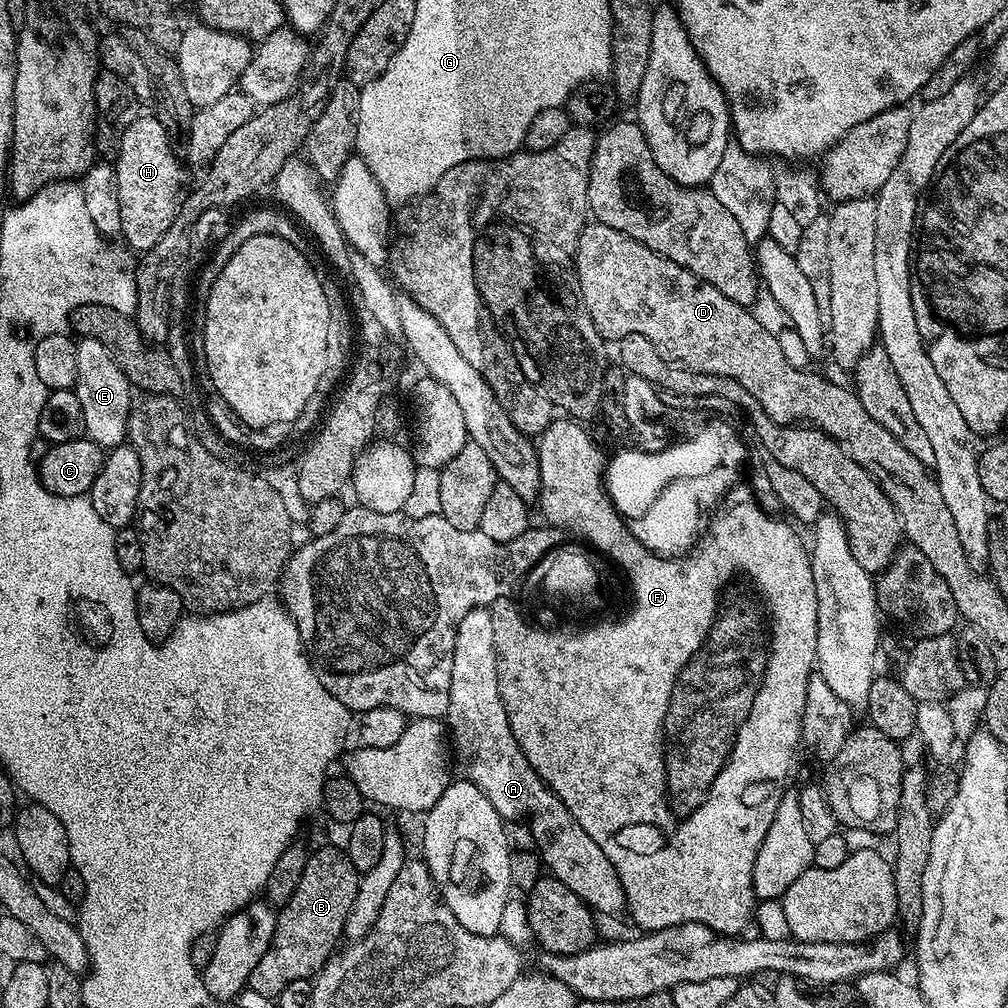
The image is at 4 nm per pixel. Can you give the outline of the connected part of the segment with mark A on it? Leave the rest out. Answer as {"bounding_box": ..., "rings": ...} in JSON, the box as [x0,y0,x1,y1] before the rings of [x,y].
{"bounding_box":[446,608,626,916],"rings":[[[475,608],[470,610],[470,614],[466,614],[466,618],[462,618],[462,622],[456,627],[456,637],[454,638],[454,666],[450,669],[450,706],[446,717],[446,727],[450,733],[450,744],[454,749],[454,760],[460,763],[463,779],[468,780],[471,784],[476,784],[478,790],[482,790],[482,794],[486,794],[486,798],[490,798],[490,806],[494,806],[494,810],[498,810],[498,814],[506,822],[512,820],[525,820],[528,823],[528,832],[532,835],[532,840],[537,844],[538,855],[542,861],[543,867],[547,869],[551,875],[555,876],[558,882],[562,882],[570,890],[574,890],[574,894],[578,894],[578,898],[582,898],[584,903],[592,909],[593,913],[604,916],[616,916],[619,912],[623,913],[626,908],[624,899],[624,891],[620,885],[618,874],[614,870],[614,866],[610,862],[610,858],[606,858],[606,854],[602,854],[602,846],[598,846],[598,842],[594,842],[594,838],[590,838],[590,834],[586,834],[586,830],[582,830],[582,826],[578,826],[578,822],[566,810],[566,806],[556,797],[552,789],[541,780],[540,775],[528,765],[526,754],[522,754],[522,750],[518,746],[518,742],[514,738],[514,734],[510,730],[510,722],[506,714],[506,706],[500,697],[500,687],[498,686],[498,662],[496,661],[496,647],[494,646],[494,622],[492,621],[492,613],[488,608]]]}

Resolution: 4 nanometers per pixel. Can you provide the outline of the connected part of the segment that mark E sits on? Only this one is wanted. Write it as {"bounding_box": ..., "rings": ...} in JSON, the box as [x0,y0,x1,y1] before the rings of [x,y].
{"bounding_box":[75,338,134,450],"rings":[[[94,338],[80,340],[76,345],[78,358],[78,378],[75,392],[78,402],[82,402],[82,416],[86,418],[86,436],[105,450],[119,448],[128,440],[128,416],[132,413],[134,385],[128,381],[128,375],[114,362],[114,358]]]}

